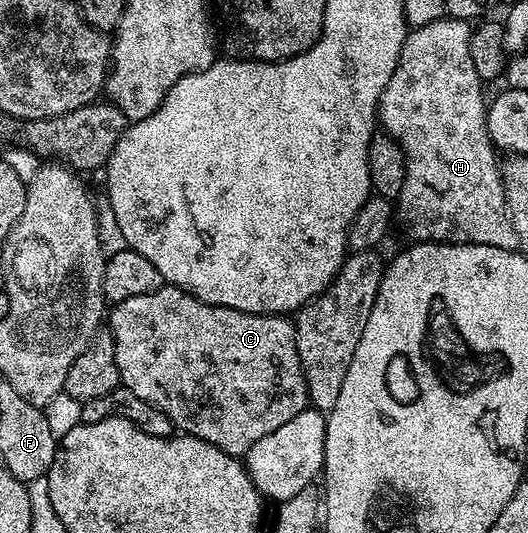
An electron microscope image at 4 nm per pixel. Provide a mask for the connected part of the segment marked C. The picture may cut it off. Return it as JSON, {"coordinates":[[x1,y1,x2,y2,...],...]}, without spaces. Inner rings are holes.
{"coordinates":[[164,285,153,293,145,293,141,297,129,297,129,301,114,304,109,311,109,326,113,333,113,341,117,345,117,369,120,384,128,387,133,393,137,393,137,397,141,397,141,401,149,401,149,405,161,409,161,413,165,413,165,417,169,417,180,432,204,439,209,445,217,445,217,449,221,449,225,453,236,457,245,456,247,451,253,448,255,441,260,441,261,437,273,433,275,429,280,428,281,425,309,407,307,382,303,376,301,361,297,353,295,325,288,316,254,315,221,305,209,305,205,301,194,299,181,287]]}

